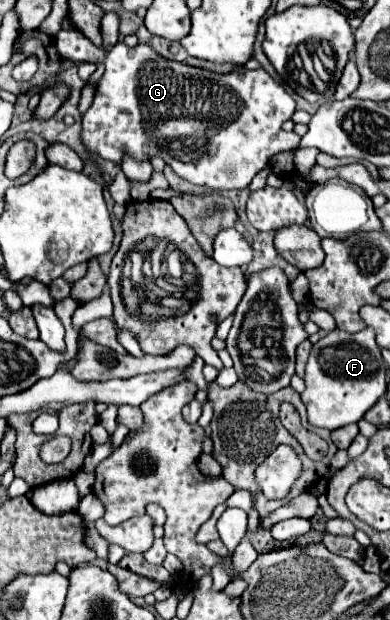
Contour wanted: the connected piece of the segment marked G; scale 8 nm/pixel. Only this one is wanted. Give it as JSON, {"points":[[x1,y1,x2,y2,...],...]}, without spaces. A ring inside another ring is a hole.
{"points":[[61,30,55,36,55,46,63,58,105,64,105,74,97,84,93,106,83,114,81,134,83,146,105,160,117,164,123,160,123,154,129,154,137,160,161,156,181,178,193,184,201,184,211,190,233,190,247,188,255,174,267,166,271,156,295,150,299,146,301,136,281,130,283,122,287,122,295,112,295,100,263,68,237,68,231,74,213,74,181,62,165,60,147,44,129,48,127,44,119,42,105,52,103,48,93,46,79,30]]}

